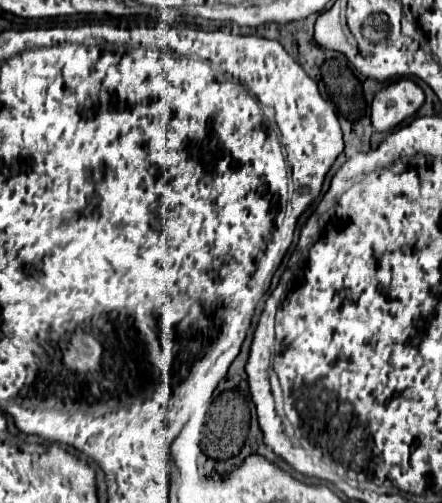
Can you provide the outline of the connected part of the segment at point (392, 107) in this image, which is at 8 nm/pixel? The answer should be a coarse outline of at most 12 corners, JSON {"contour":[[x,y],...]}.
{"contour":[[409,78],[373,96],[371,124],[391,132],[425,100]]}

